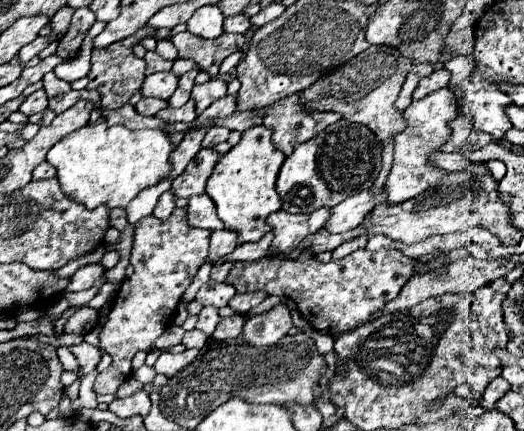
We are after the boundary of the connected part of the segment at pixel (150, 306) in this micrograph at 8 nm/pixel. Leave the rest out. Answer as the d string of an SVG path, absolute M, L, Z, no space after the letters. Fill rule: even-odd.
M177 207L169 221L157 221L157 217L143 217L135 225L135 243L131 251L133 275L123 279L115 293L115 303L101 331L101 347L111 355L111 365L97 375L95 393L115 393L117 387L131 377L131 359L137 351L147 351L153 341L163 335L171 323L183 291L189 287L199 267L207 259L211 231L193 229L187 225L187 209Z

